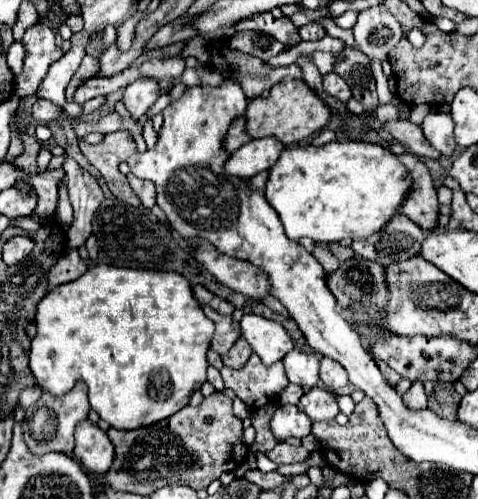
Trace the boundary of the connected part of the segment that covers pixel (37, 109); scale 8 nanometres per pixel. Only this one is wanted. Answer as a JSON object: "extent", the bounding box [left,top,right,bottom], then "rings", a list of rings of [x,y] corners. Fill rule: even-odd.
{"extent":[32,99,62,123],"rings":[[[38,99],[32,107],[32,117],[38,121],[38,123],[48,123],[48,121],[58,121],[62,117],[62,111],[60,107],[56,107],[54,103],[50,101],[42,101]]]}

